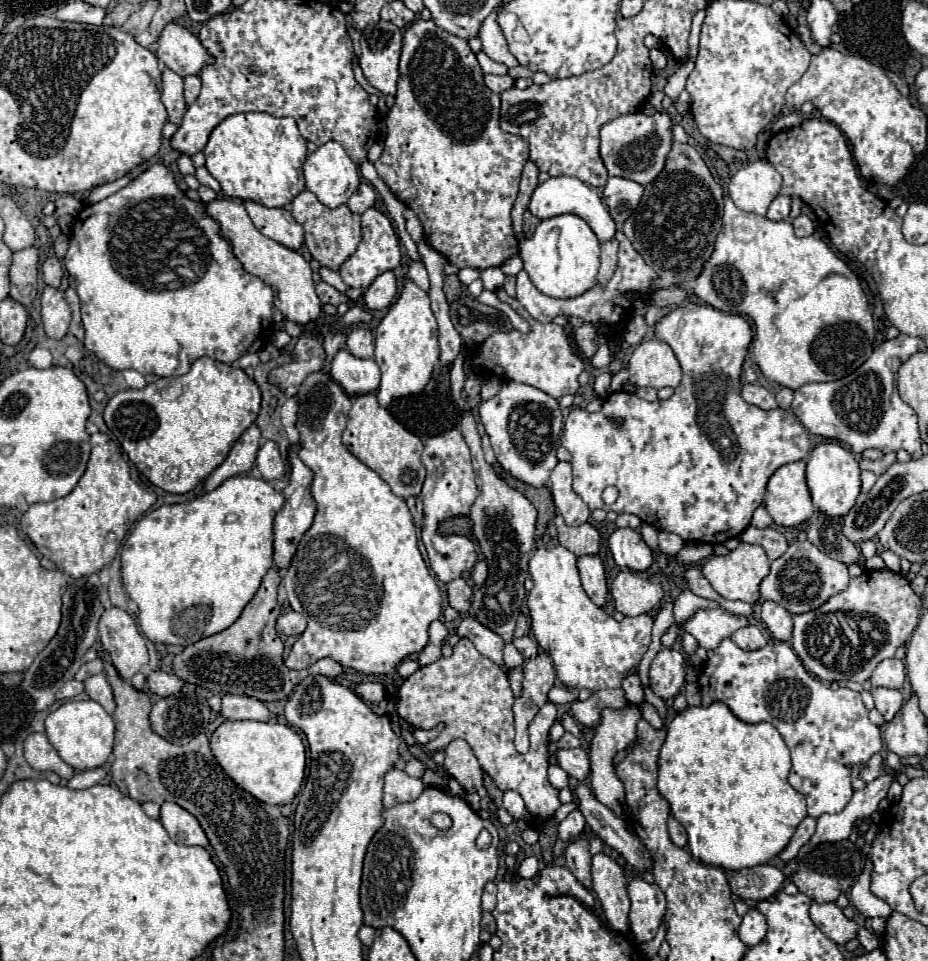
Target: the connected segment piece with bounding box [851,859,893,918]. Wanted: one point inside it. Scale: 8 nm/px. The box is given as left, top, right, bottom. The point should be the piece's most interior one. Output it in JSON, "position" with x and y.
{"position":[868,904]}

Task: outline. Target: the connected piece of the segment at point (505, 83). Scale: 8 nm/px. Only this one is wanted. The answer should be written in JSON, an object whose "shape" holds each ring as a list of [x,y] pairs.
{"shape":[[[485,74],[485,84],[487,84],[487,88],[491,88],[493,92],[497,92],[497,94],[501,94],[503,90],[507,90],[507,88],[511,88],[513,84],[515,84],[515,80],[511,78],[511,76],[495,76],[495,74]]]}

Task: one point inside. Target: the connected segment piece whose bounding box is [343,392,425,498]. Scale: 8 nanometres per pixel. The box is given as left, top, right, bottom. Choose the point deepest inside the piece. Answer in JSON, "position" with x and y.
{"position":[373,435]}

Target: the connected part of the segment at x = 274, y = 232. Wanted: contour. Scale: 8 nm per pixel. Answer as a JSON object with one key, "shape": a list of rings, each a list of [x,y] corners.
{"shape":[[[243,202],[249,218],[261,230],[261,234],[281,242],[283,246],[289,246],[291,250],[299,250],[303,244],[303,228],[293,220],[291,212],[285,208],[267,208],[257,202]]]}

